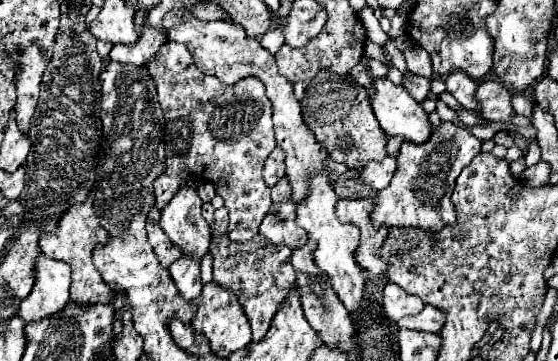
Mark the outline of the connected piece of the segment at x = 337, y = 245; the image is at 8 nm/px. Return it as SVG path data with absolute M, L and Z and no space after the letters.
M318 173L318 175L310 177L310 193L302 203L298 203L296 223L308 233L308 237L312 241L316 241L314 261L324 273L330 275L330 281L332 281L332 287L334 287L338 299L350 313L356 313L356 311L360 311L362 295L364 295L364 275L362 275L360 265L354 259L354 253L358 249L360 231L358 231L358 227L354 227L350 223L338 221L338 217L334 213L336 201L338 201L338 197L336 197L326 173Z

